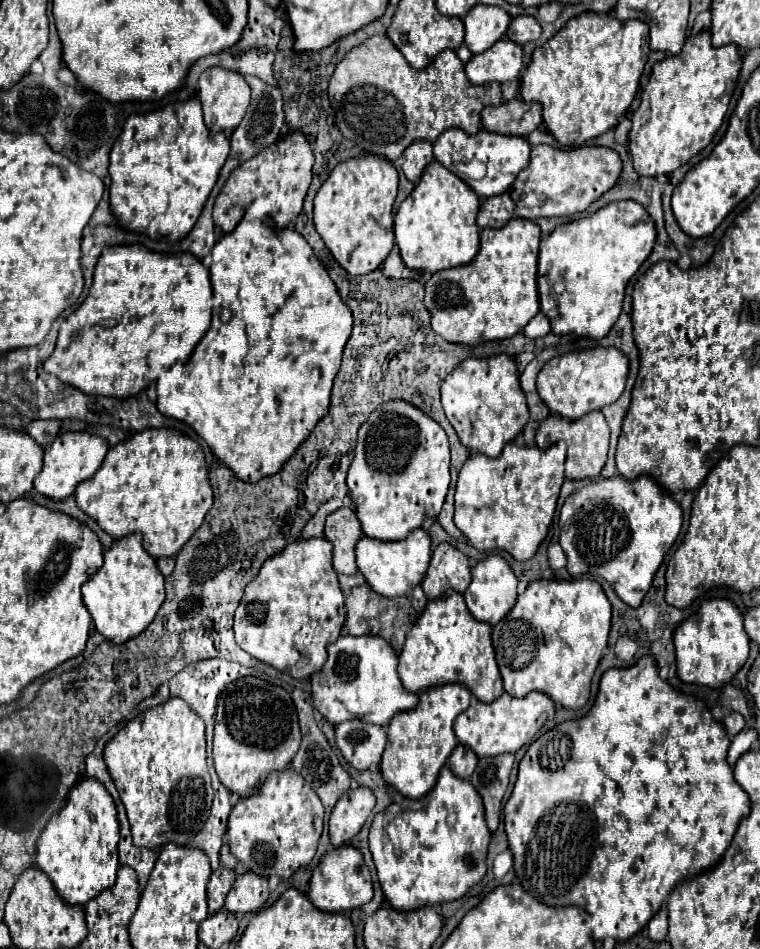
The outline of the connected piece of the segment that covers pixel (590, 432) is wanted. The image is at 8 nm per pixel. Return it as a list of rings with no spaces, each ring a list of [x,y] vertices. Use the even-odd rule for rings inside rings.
[[[592,410],[586,416],[578,420],[568,420],[558,414],[550,414],[536,432],[536,444],[544,450],[552,446],[554,442],[564,440],[568,444],[568,458],[566,458],[566,476],[580,480],[580,478],[594,478],[600,474],[600,470],[606,464],[608,454],[608,440],[610,440],[610,428],[604,420],[604,414],[600,410]]]

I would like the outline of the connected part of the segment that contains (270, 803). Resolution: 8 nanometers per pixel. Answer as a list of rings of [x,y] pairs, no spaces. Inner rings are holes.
[[[288,766],[286,770],[272,772],[256,794],[248,798],[240,798],[238,804],[232,808],[228,816],[228,832],[226,832],[230,852],[248,870],[260,876],[278,876],[282,880],[288,880],[298,868],[306,866],[312,860],[322,834],[322,822],[324,822],[324,806],[320,804],[320,798],[316,796],[316,792],[312,792],[308,782],[294,768]]]

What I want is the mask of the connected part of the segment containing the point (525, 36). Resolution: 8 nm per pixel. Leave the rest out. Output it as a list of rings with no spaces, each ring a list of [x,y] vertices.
[[[522,14],[522,16],[512,18],[506,36],[512,42],[516,42],[516,44],[524,44],[524,42],[530,42],[530,40],[538,40],[540,38],[540,32],[542,32],[540,24],[532,16]]]

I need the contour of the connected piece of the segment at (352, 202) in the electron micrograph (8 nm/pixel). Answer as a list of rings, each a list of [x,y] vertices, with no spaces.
[[[360,156],[338,164],[314,198],[314,226],[334,260],[350,274],[376,270],[394,246],[392,208],[398,192],[396,168],[380,156]]]

